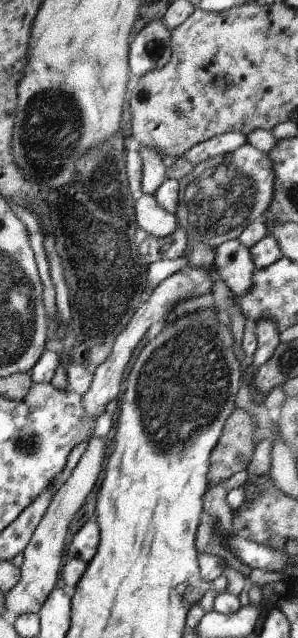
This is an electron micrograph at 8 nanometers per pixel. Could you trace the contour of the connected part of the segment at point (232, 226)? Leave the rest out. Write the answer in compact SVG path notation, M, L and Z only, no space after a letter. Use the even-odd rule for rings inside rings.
M246 142L240 148L225 154L224 156L215 156L209 159L206 159L204 162L193 166L193 169L179 180L180 185L180 196L178 201L178 208L176 209L175 215L177 218L177 223L179 224L180 229L184 229L188 238L192 241L199 243L204 243L205 245L210 245L215 248L219 244L226 242L230 239L238 239L240 235L246 230L247 226L250 223L256 221L265 221L265 212L268 211L268 208L271 206L271 200L274 198L275 194L275 171L274 164L271 160L271 157L267 152L257 149L254 145Z

